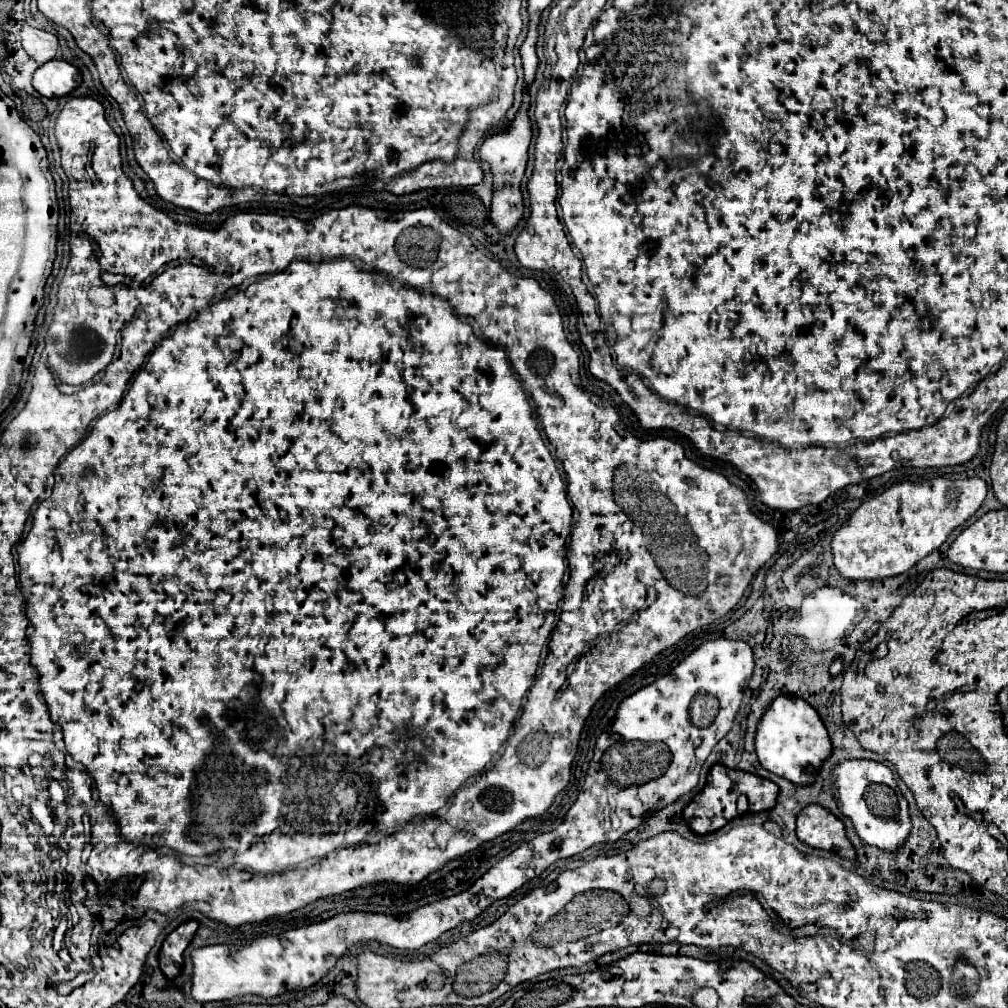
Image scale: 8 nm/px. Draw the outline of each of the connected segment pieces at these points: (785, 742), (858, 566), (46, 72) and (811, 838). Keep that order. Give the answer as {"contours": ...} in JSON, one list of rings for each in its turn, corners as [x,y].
{"contours":[[[[778,696],[758,724],[756,754],[762,768],[794,784],[808,784],[816,778],[816,770],[820,770],[824,758],[832,754],[832,742],[822,718],[808,702],[794,696]]],[[[932,478],[924,482],[894,484],[882,494],[862,502],[860,508],[850,516],[850,520],[836,532],[832,540],[834,564],[840,570],[840,574],[850,580],[878,580],[904,574],[918,560],[940,548],[958,526],[962,526],[968,518],[972,518],[976,510],[982,506],[986,492],[988,486],[982,478],[960,478],[960,480]]],[[[52,60],[34,72],[34,88],[46,98],[68,96],[82,84],[80,70],[66,60]]],[[[808,806],[808,810],[802,810],[798,814],[796,836],[800,842],[812,848],[830,850],[848,860],[856,858],[854,846],[846,838],[844,824],[822,806]]]]}

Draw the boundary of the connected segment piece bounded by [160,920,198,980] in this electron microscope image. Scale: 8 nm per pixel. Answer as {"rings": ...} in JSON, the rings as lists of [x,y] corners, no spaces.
{"rings":[[[186,920],[174,932],[170,932],[160,950],[160,968],[168,980],[176,978],[182,970],[182,954],[188,948],[192,936],[198,930],[196,920]]]}

